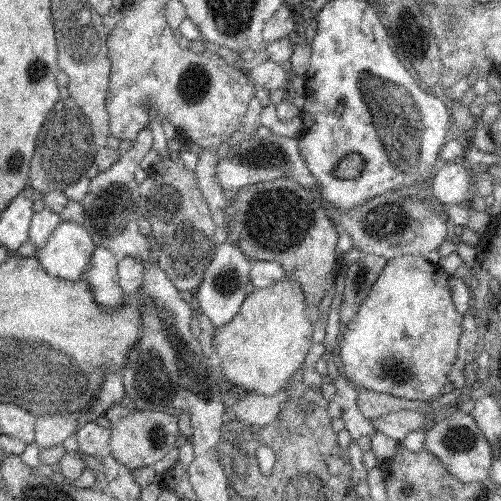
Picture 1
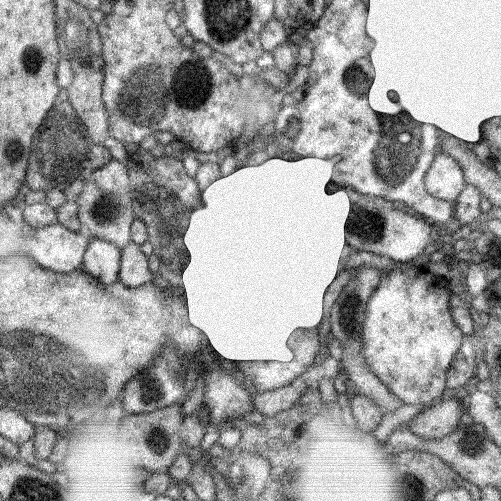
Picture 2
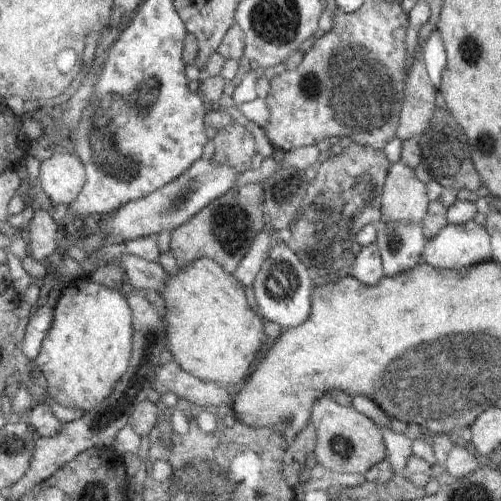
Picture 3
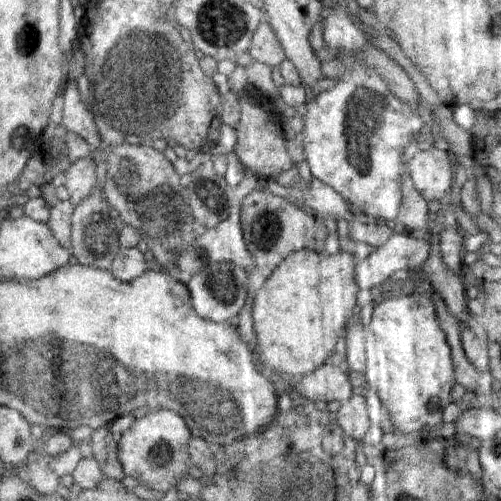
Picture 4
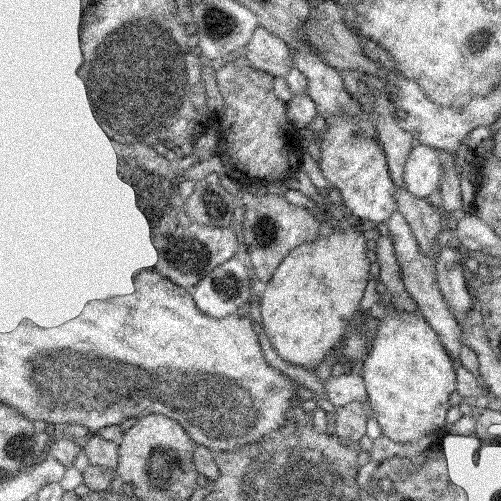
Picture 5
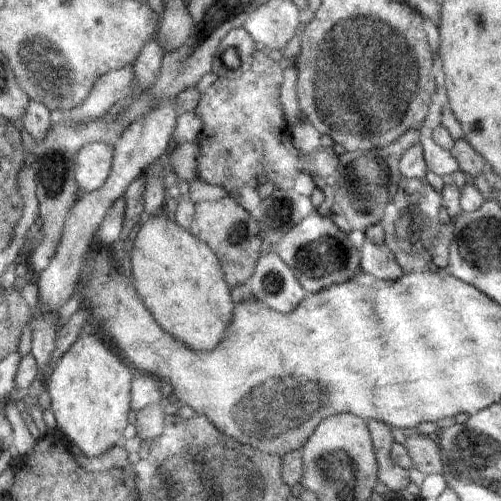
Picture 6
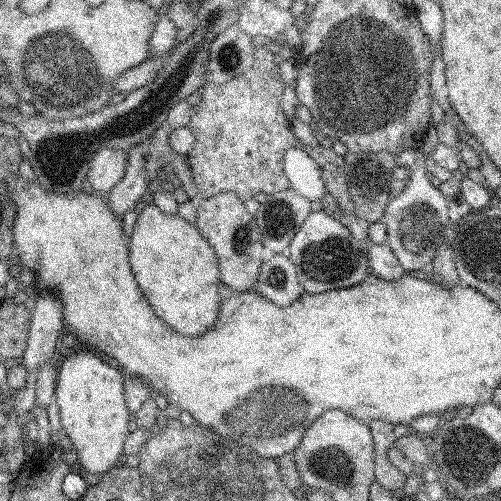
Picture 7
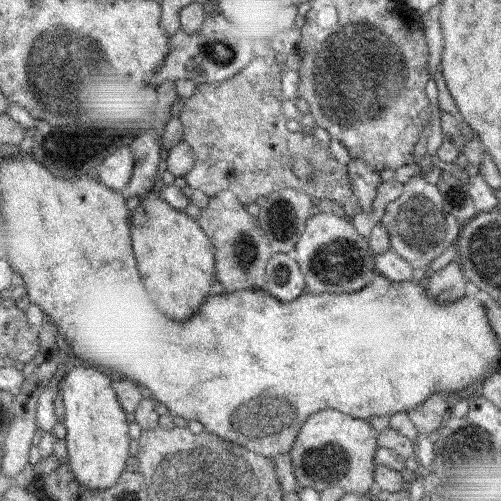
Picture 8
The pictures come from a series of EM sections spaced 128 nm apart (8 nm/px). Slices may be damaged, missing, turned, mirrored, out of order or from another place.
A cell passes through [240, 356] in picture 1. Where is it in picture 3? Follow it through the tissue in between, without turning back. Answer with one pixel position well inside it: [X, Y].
[212, 334]

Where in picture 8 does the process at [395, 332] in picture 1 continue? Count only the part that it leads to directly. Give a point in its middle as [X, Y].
[96, 429]

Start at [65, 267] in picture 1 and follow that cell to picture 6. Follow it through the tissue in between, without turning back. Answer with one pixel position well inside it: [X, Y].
[487, 250]

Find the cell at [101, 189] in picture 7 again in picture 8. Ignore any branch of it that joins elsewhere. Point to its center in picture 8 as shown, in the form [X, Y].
[116, 171]

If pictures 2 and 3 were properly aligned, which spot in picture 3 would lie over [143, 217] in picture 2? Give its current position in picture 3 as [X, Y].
[357, 217]

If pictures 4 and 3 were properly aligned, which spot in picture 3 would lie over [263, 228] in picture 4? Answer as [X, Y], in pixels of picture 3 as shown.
[237, 228]

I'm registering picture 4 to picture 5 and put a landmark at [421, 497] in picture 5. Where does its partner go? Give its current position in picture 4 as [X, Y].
[421, 497]

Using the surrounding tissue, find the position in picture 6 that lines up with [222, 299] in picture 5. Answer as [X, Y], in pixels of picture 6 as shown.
[278, 299]

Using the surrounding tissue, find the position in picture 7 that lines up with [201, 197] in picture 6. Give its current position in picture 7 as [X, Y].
[201, 197]

